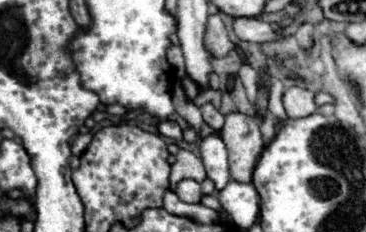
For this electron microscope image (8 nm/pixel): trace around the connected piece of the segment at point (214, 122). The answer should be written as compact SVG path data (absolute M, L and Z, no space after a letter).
M203 104L203 106L201 106L201 114L203 114L203 120L205 120L213 130L221 130L221 128L223 128L225 118L223 118L223 114L221 114L217 108L213 108L211 104Z

